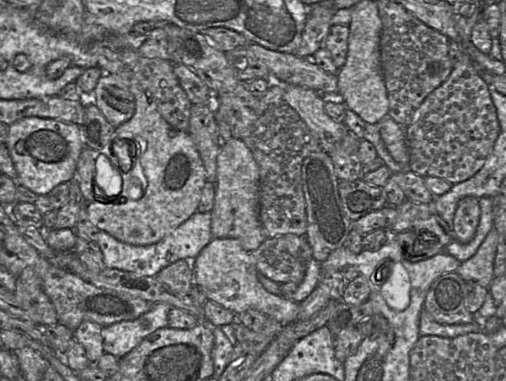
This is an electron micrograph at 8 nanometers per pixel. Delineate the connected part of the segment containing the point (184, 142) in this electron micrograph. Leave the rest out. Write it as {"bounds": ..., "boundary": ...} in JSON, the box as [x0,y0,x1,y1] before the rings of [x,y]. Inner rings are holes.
{"bounds":[86,43,206,245],"boundary":[[[91,43],[90,53],[97,58],[98,66],[105,74],[118,75],[128,86],[135,99],[135,112],[126,122],[117,126],[107,144],[99,151],[105,155],[112,166],[122,177],[122,190],[118,197],[110,202],[94,201],[86,204],[89,220],[101,231],[105,231],[117,240],[131,245],[150,245],[160,241],[173,232],[197,211],[201,192],[206,180],[206,171],[200,155],[189,132],[178,131],[171,127],[160,115],[154,101],[147,98],[138,81],[134,78],[132,69],[128,69],[120,60],[119,52],[107,47],[103,43]],[[116,139],[127,140],[134,148],[134,155],[128,153],[128,143],[123,155],[116,156],[111,152],[111,144]],[[132,157],[131,168],[124,172],[121,161]]]}

